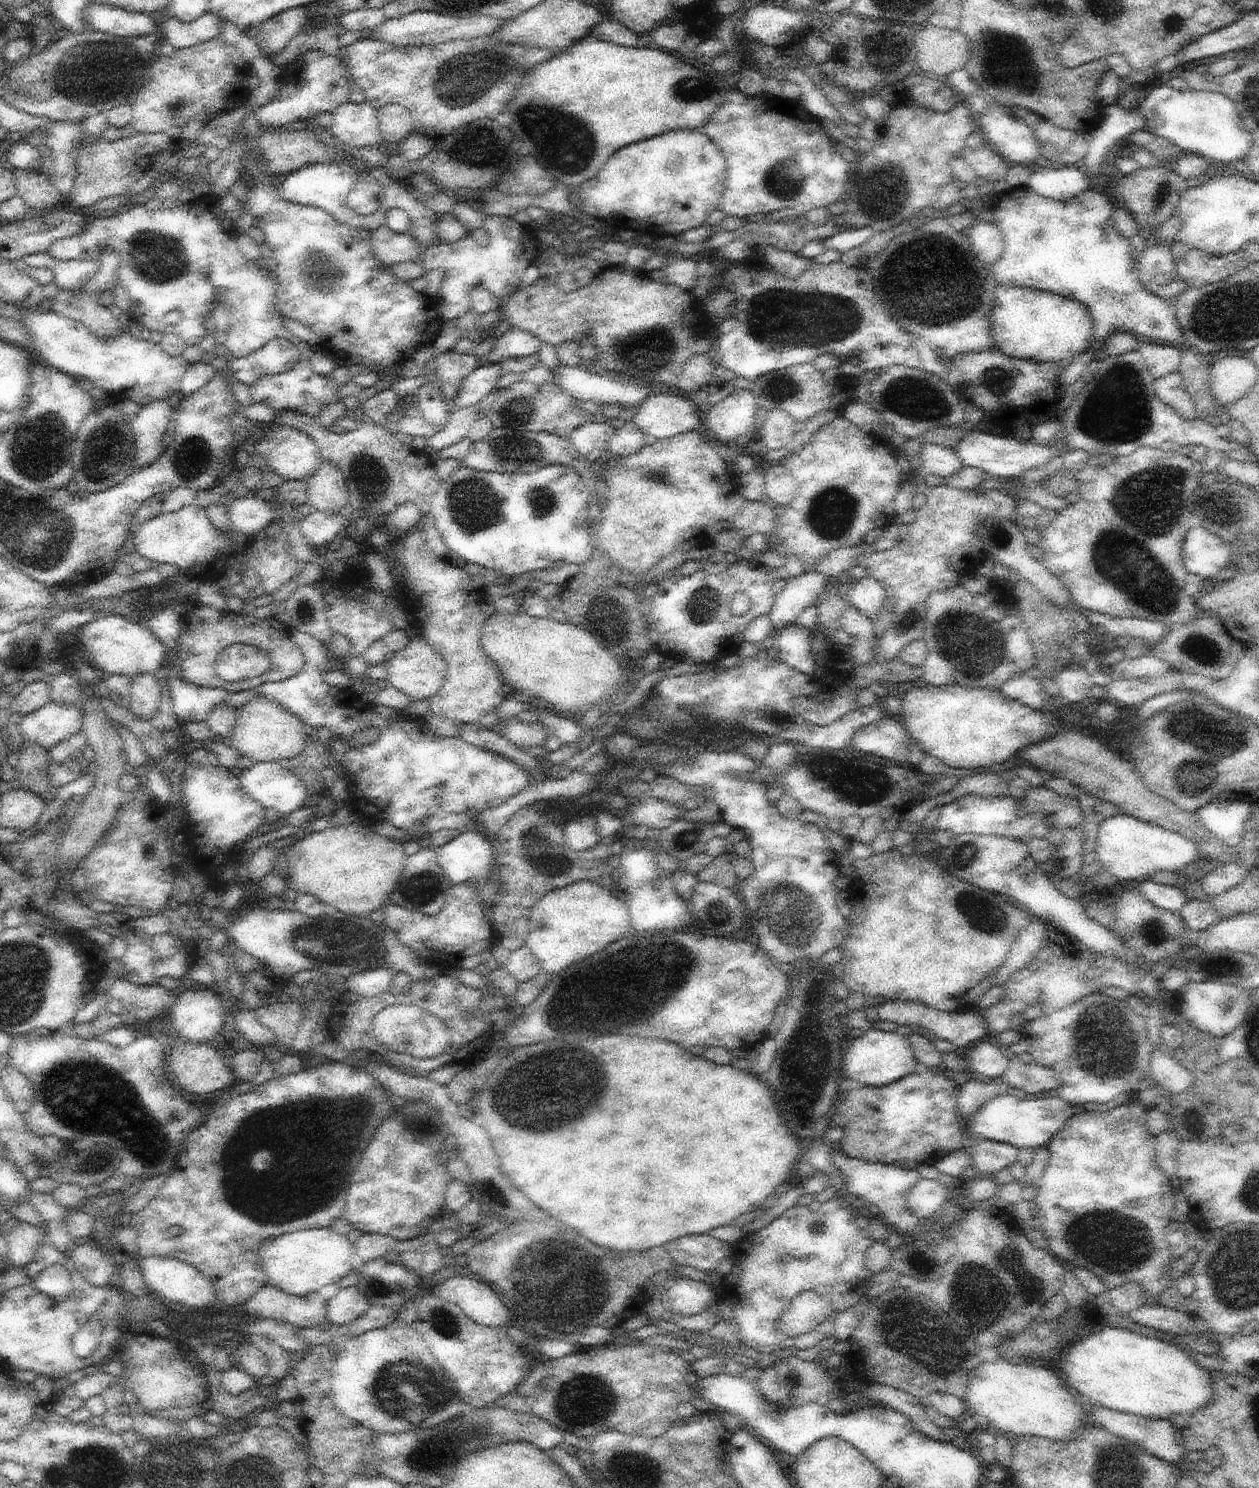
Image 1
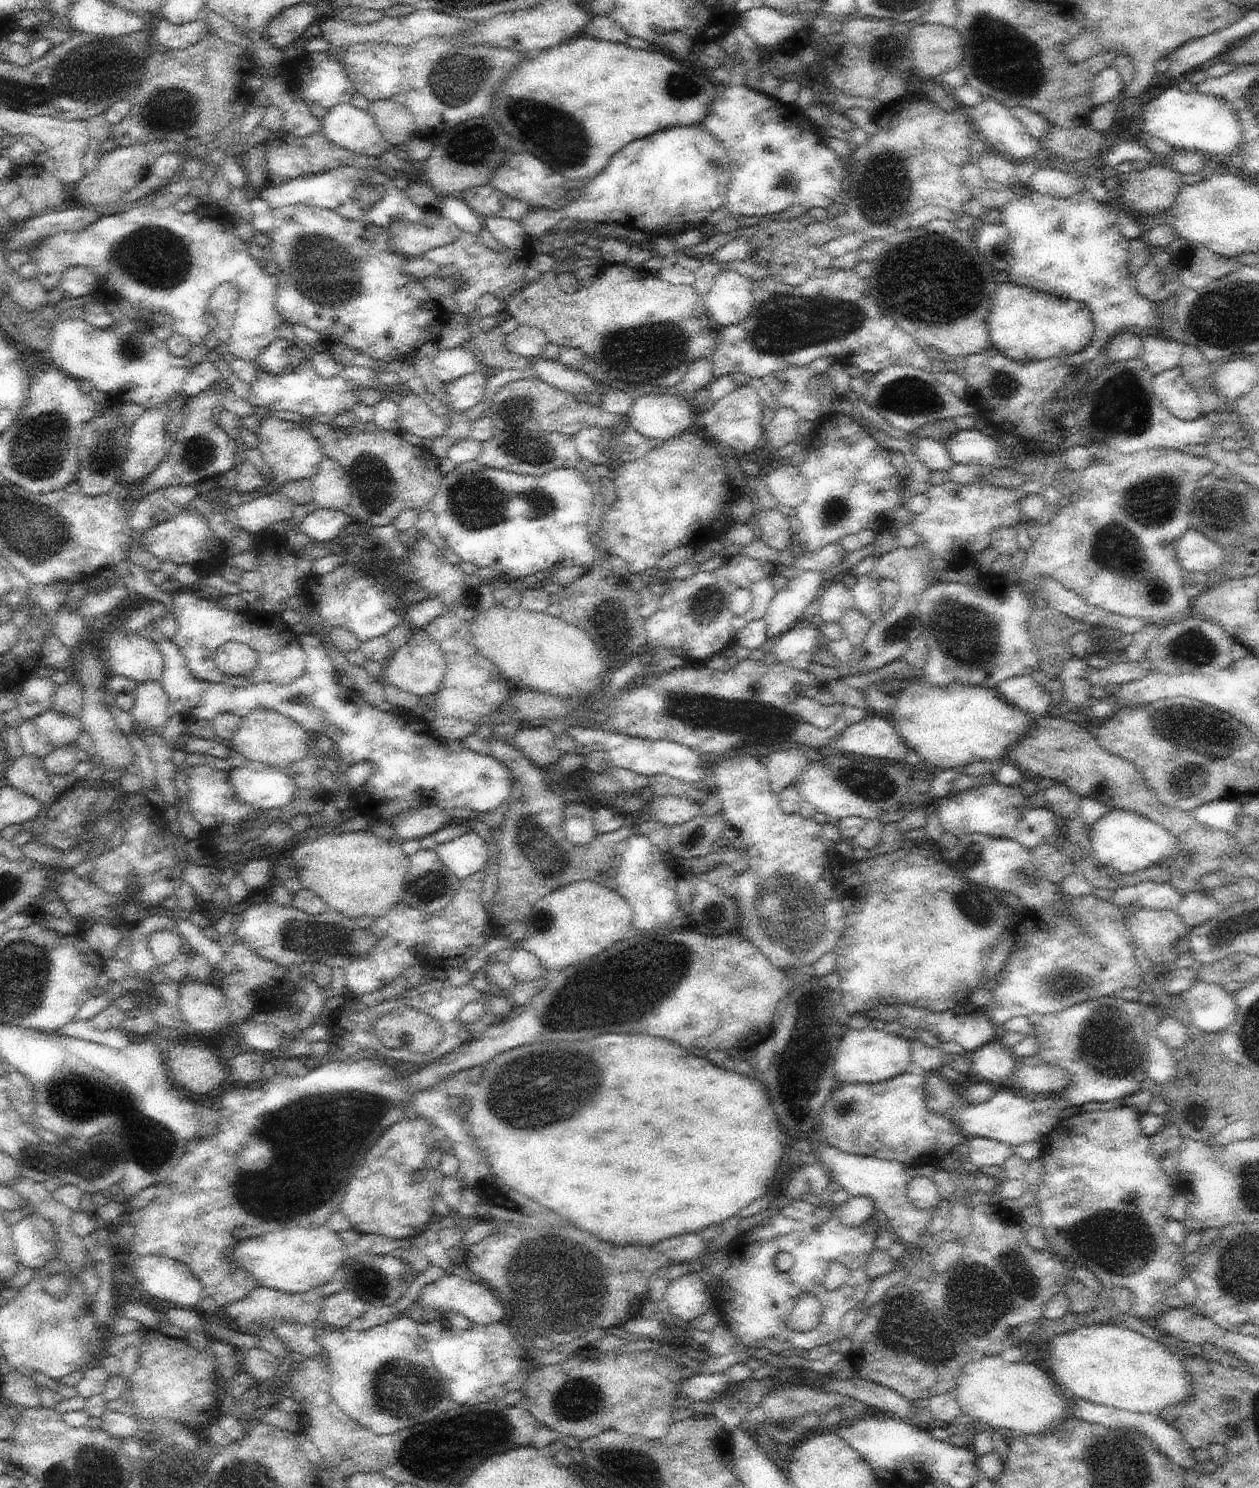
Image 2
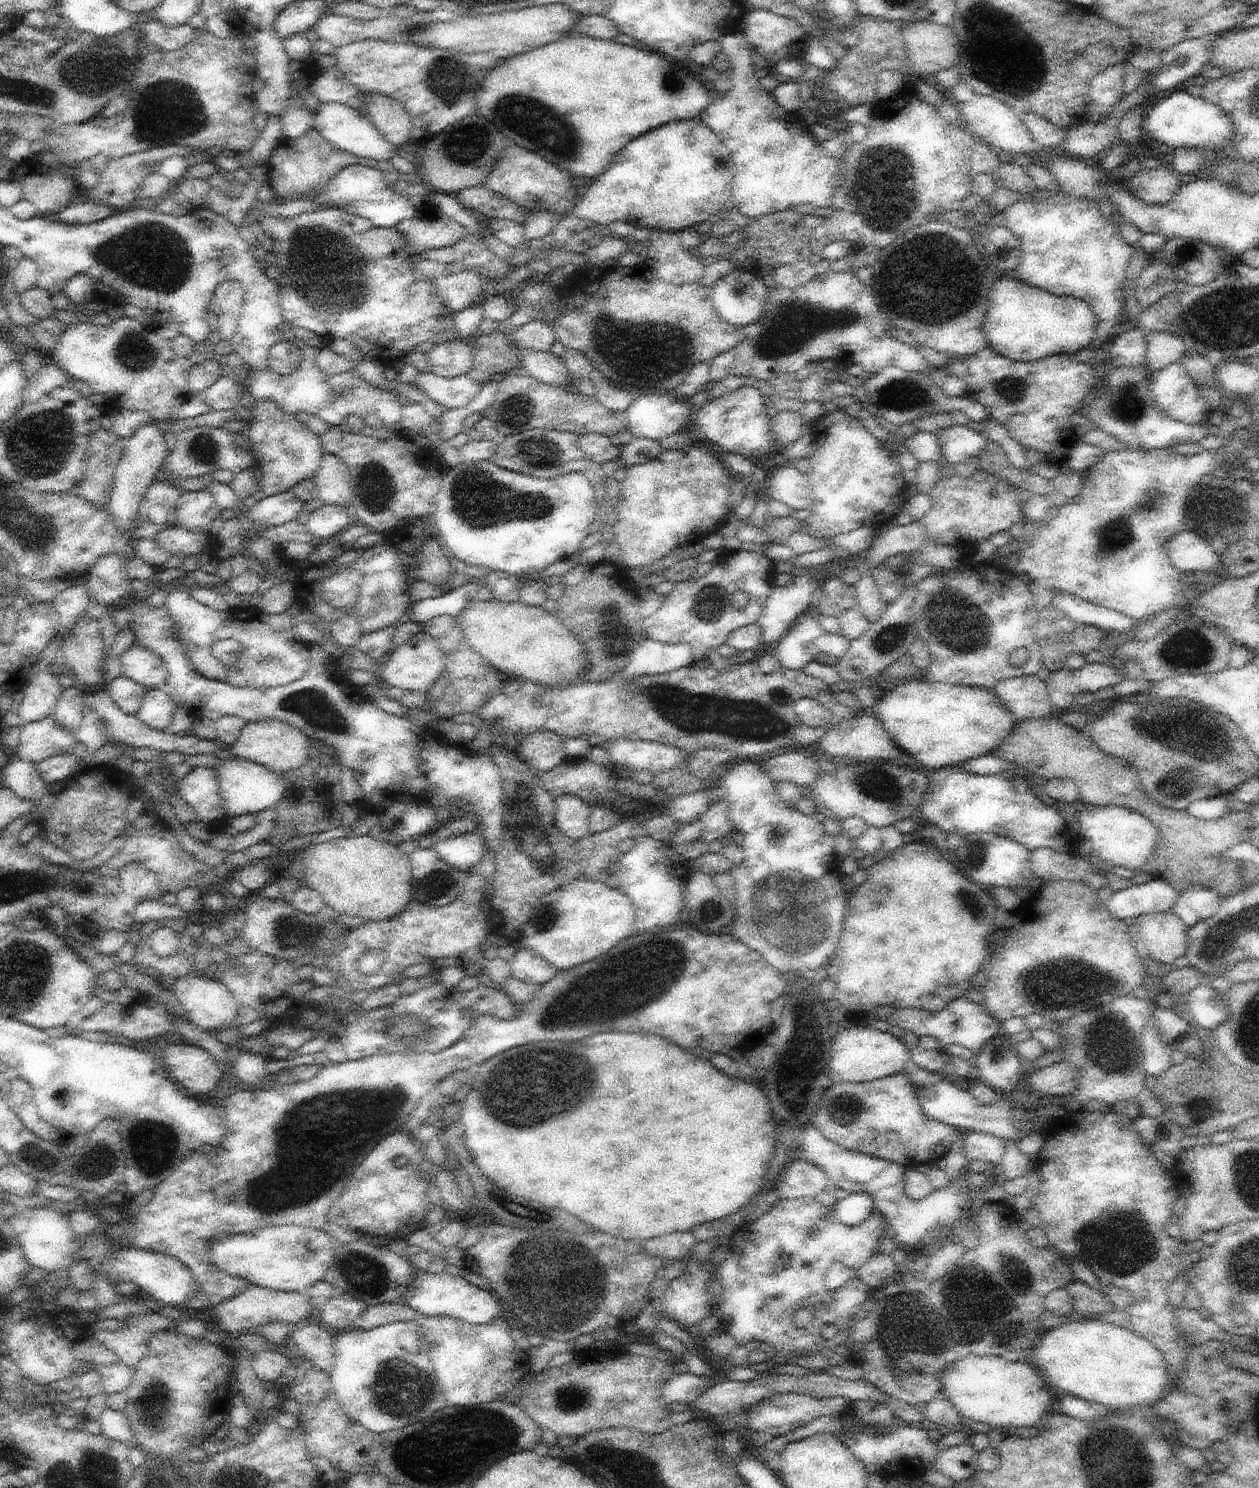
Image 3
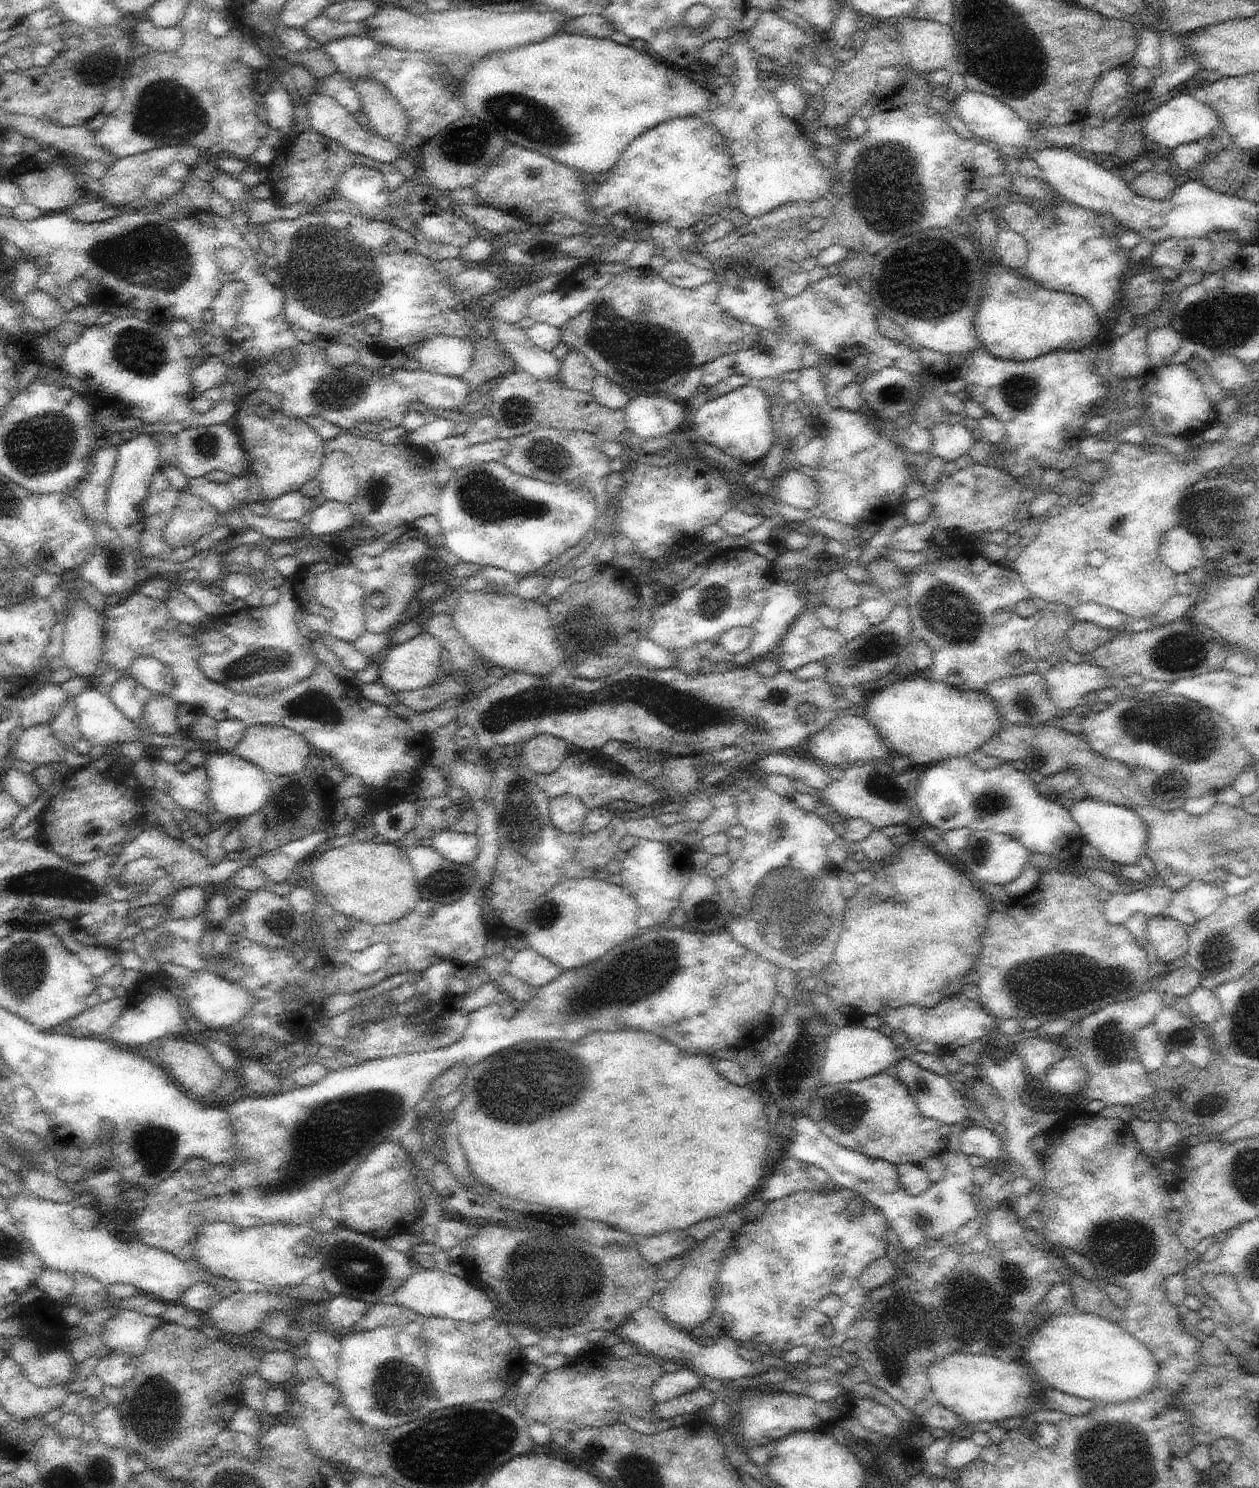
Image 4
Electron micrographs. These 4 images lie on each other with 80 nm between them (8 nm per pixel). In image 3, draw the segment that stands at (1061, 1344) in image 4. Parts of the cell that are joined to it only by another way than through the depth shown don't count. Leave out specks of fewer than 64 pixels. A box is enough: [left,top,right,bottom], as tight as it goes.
[1033,1316,1174,1410]

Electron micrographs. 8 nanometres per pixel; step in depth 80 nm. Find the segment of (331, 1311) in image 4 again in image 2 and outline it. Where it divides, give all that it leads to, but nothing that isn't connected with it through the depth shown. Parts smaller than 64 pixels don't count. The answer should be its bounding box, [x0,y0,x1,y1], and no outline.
[320,1288,370,1328]

